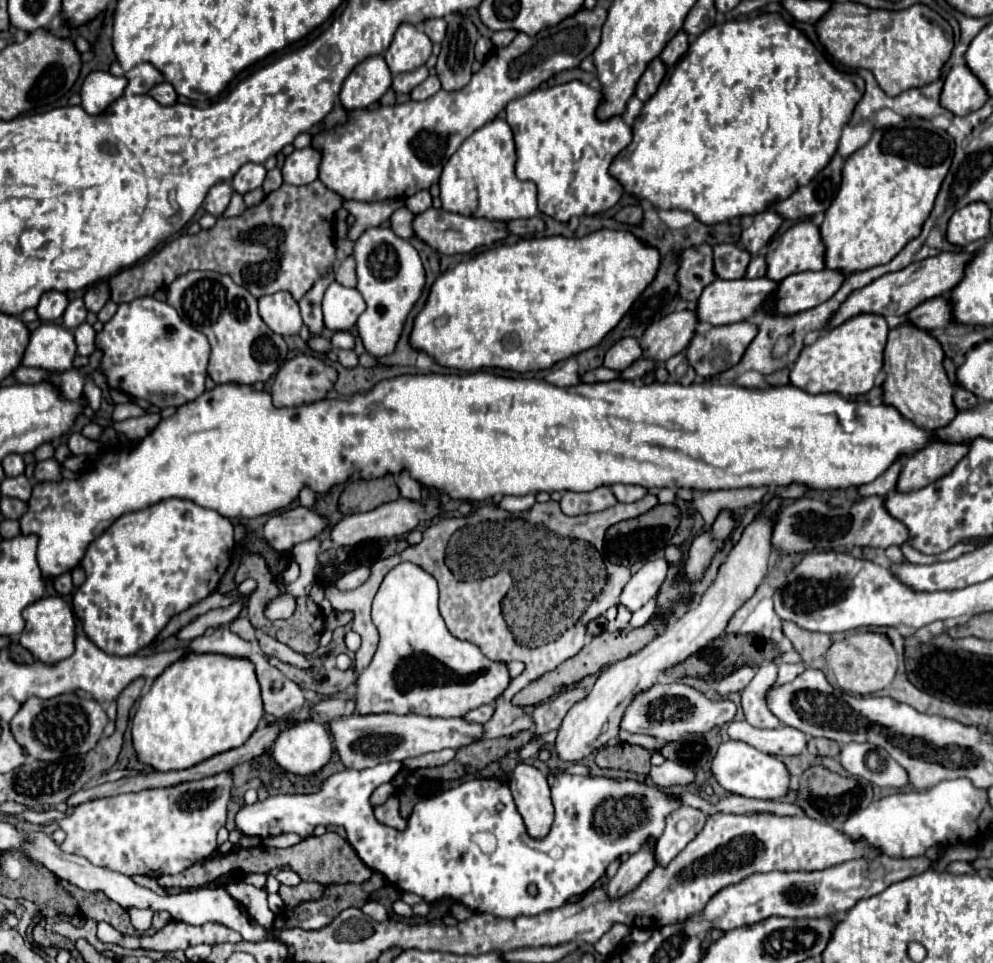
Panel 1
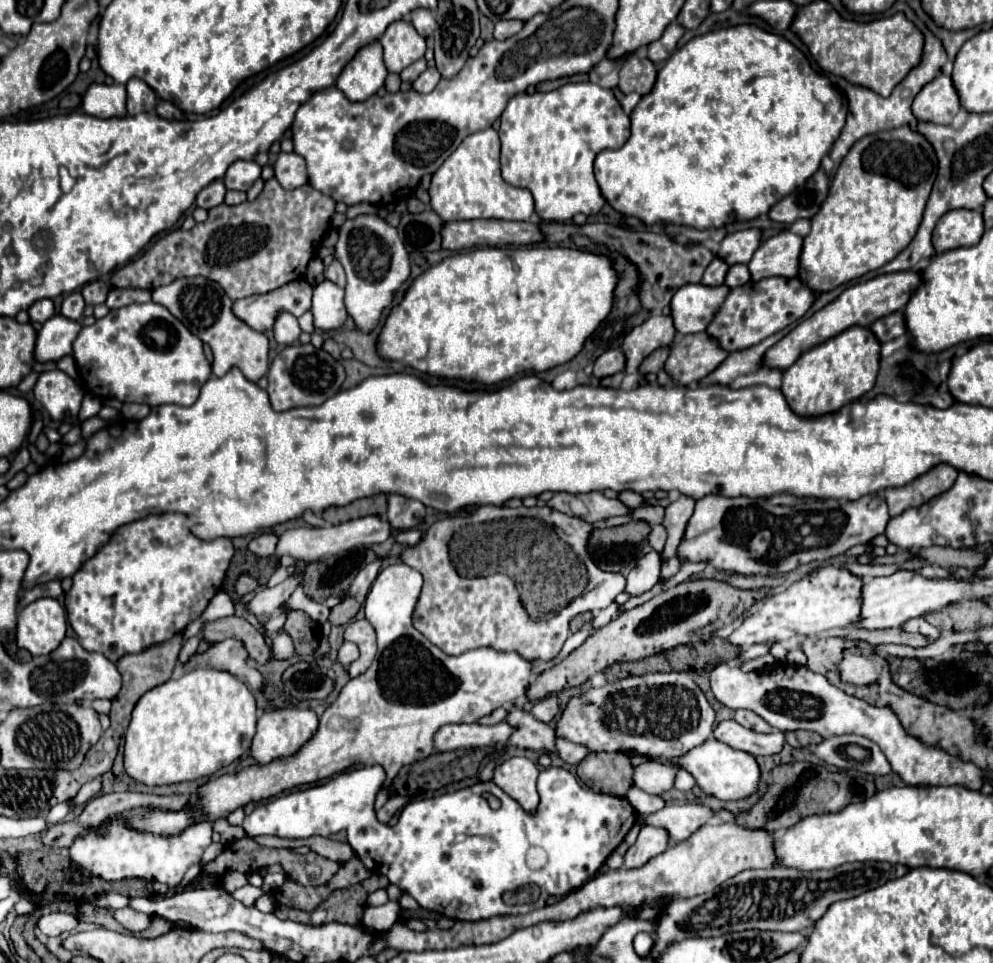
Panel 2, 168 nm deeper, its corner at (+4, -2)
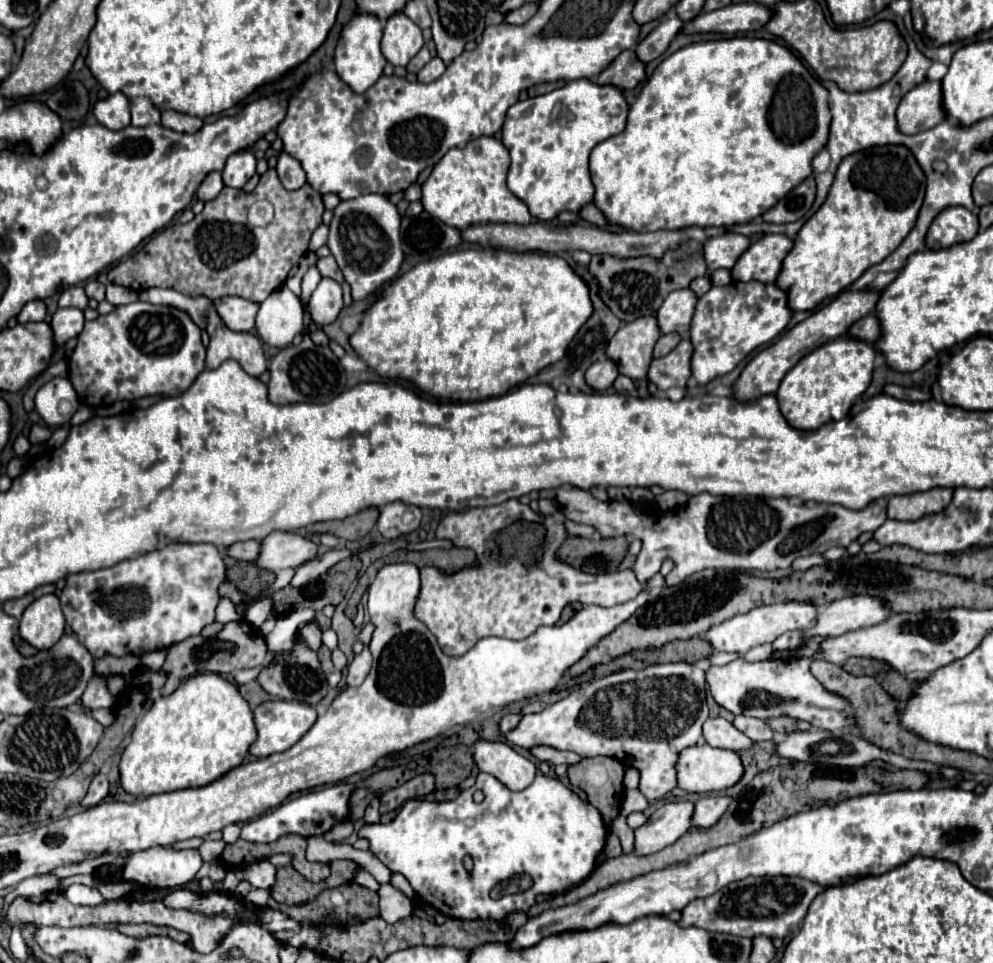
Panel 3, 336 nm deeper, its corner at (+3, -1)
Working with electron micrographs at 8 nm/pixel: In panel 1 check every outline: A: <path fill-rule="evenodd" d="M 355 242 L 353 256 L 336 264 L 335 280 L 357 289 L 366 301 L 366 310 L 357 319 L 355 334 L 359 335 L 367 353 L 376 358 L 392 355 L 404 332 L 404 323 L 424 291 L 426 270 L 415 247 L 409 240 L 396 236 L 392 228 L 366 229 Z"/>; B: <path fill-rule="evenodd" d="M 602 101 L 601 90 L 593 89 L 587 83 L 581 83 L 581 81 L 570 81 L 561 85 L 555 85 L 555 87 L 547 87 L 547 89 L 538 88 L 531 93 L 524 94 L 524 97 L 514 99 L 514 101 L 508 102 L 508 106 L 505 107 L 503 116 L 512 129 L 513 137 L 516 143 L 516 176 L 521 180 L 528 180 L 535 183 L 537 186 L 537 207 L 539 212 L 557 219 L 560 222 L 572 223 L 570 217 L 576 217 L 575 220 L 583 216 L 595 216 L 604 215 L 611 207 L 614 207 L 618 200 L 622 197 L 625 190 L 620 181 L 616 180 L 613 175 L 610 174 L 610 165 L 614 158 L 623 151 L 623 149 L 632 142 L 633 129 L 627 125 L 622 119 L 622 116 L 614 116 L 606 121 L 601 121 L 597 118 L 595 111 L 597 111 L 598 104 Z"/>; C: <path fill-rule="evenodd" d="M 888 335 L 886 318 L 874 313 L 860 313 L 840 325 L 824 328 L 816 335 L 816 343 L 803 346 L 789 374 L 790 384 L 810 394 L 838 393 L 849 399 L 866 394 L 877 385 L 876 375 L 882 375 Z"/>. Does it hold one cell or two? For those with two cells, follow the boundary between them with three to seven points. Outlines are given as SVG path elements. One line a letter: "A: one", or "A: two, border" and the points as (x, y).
A: two, border (353, 255), (355, 271), (356, 287)
B: one
C: one

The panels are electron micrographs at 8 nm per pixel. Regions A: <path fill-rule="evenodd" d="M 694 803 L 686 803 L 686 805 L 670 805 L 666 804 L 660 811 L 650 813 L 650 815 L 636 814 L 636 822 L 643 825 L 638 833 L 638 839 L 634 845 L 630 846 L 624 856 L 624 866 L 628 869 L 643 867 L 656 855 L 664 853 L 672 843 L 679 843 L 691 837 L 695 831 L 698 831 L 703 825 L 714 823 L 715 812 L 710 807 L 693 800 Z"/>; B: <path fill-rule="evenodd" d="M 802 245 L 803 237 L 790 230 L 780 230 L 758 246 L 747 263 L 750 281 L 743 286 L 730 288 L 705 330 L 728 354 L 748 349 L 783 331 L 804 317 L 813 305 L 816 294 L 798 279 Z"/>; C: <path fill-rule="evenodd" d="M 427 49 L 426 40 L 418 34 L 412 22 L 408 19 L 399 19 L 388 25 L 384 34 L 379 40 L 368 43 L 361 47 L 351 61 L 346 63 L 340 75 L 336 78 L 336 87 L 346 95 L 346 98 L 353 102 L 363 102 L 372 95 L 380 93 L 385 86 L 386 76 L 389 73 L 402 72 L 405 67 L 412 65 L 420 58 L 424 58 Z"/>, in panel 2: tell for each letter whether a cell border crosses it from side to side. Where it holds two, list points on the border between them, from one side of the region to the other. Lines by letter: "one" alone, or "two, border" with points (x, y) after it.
A: two, border (644, 826), (646, 824), (661, 826), (668, 833), (668, 837), (672, 842)
B: two, border (797, 276), (770, 276), (759, 280), (750, 280)
C: two, border (379, 40), (378, 42), (382, 48), (383, 62), (389, 72)

